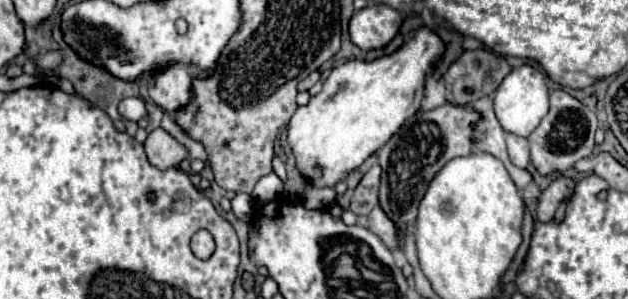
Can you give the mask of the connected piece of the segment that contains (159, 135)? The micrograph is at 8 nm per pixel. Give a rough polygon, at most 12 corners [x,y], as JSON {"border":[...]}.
{"border":[[164,128],[148,134],[144,150],[160,170],[188,156]]}

